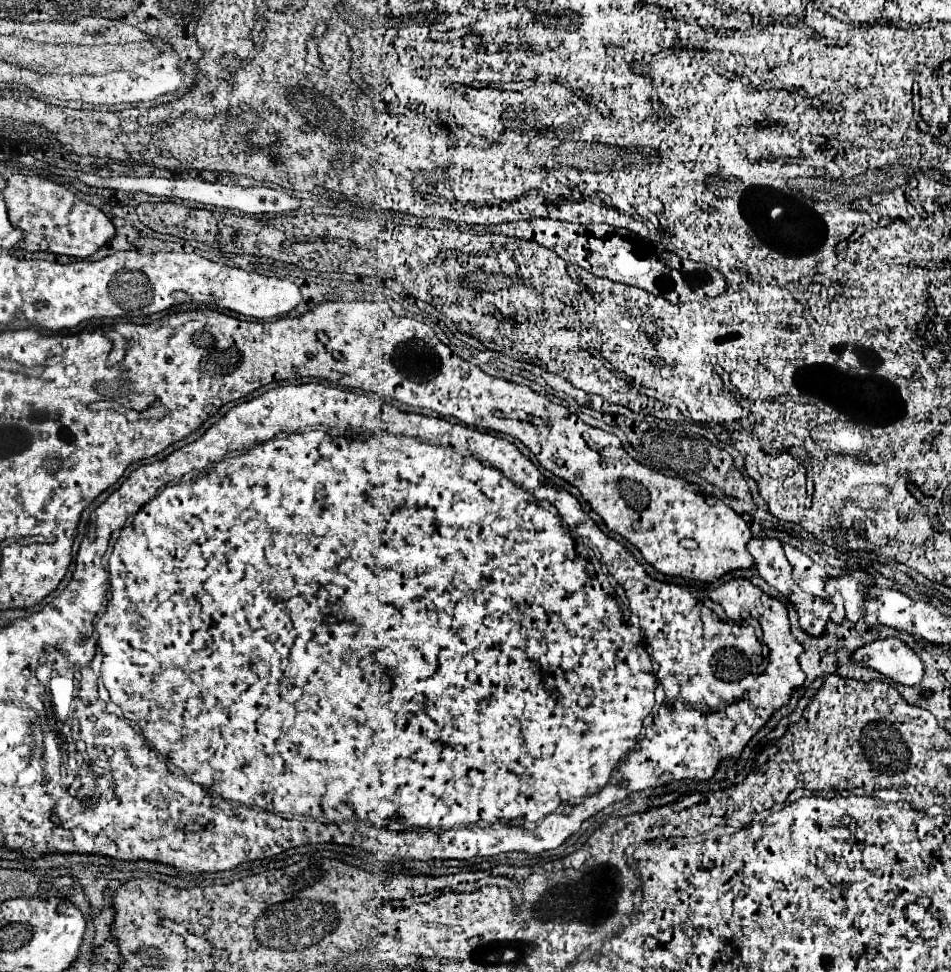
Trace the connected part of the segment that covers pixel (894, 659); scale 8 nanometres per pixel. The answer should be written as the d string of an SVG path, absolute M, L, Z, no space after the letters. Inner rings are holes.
M899 637L877 639L859 647L853 653L853 661L873 667L875 671L901 685L919 685L925 675L921 657Z

